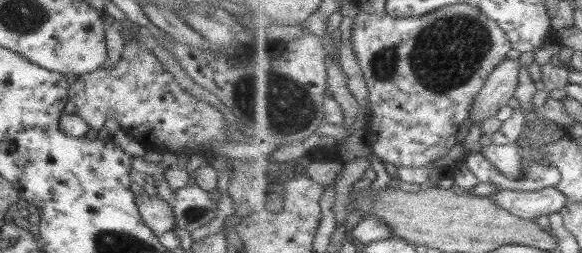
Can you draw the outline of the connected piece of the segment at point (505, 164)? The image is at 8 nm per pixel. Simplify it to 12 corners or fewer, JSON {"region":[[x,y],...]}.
{"region":[[516,144],[486,145],[481,153],[510,180],[524,178]]}

